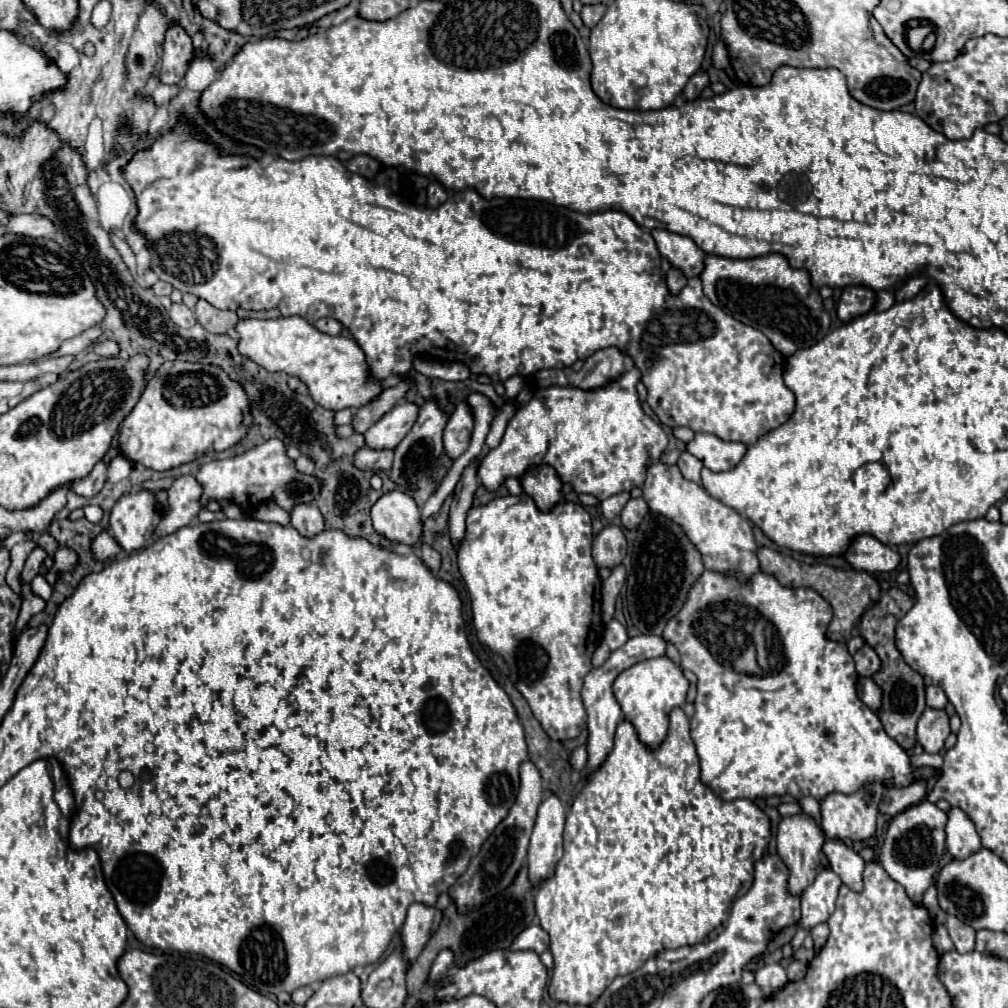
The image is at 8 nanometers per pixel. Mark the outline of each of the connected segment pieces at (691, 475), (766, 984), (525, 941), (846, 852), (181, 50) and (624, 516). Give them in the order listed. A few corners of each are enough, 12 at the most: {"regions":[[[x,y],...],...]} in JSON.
{"regions":[[[689,451],[679,455],[679,465],[685,479],[701,483],[703,463]],[[779,963],[763,965],[753,975],[767,997],[781,991],[787,973]],[[539,925],[515,937],[511,949],[543,953],[549,935]],[[841,839],[823,843],[829,867],[845,885],[863,889],[865,861]],[[165,35],[161,81],[179,83],[193,61],[191,37]],[[643,497],[629,499],[621,511],[621,523],[635,529],[649,511]]]}

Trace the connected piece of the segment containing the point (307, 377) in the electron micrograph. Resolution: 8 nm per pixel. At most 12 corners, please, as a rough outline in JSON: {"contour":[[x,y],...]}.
{"contour":[[303,317],[235,325],[237,349],[299,377],[321,407],[381,387],[351,337]]}

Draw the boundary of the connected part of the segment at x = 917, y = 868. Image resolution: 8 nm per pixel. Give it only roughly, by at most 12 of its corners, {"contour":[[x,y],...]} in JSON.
{"contour":[[925,799],[891,819],[879,865],[915,903],[945,849],[947,813]]}

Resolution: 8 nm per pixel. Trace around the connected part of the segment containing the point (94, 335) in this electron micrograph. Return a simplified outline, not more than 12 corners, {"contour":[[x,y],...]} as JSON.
{"contour":[[97,327],[63,341],[57,351],[41,357],[53,359],[61,355],[77,355],[97,341]]}

